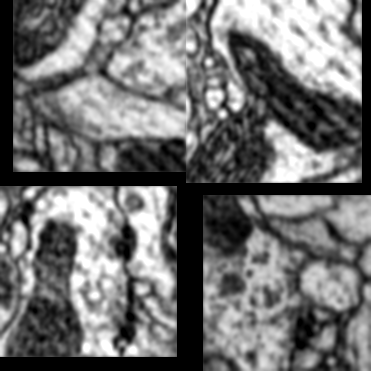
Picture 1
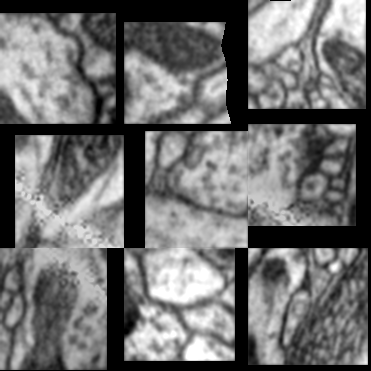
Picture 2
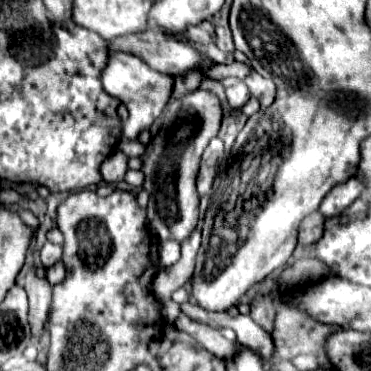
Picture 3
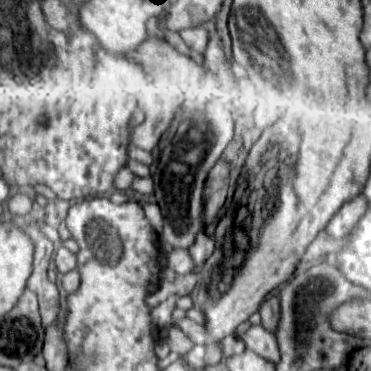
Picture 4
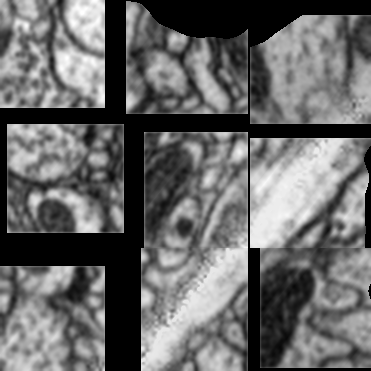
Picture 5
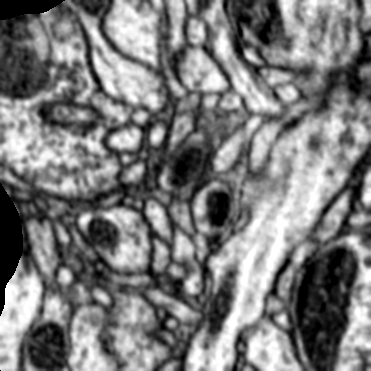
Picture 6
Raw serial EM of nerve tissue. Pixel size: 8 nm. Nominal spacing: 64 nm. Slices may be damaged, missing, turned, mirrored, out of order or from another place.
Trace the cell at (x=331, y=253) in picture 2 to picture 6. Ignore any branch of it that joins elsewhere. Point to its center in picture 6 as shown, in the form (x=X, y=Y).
(x=231, y=102)

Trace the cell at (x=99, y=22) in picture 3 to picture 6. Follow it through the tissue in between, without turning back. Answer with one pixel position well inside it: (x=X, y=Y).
(x=132, y=24)

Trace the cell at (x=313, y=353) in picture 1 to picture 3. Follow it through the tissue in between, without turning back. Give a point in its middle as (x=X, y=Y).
(x=115, y=170)

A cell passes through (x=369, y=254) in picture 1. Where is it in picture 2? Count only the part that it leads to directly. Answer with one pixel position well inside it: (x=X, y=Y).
(x=273, y=99)

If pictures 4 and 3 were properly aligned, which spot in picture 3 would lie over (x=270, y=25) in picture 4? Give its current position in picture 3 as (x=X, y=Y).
(x=272, y=16)

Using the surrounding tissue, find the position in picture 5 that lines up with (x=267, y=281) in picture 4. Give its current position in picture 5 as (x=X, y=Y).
(x=242, y=277)

